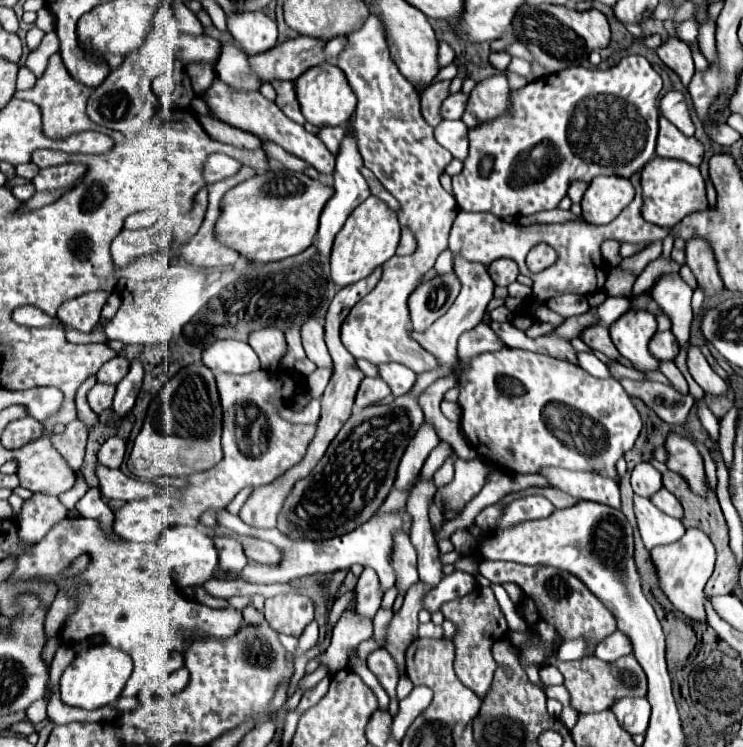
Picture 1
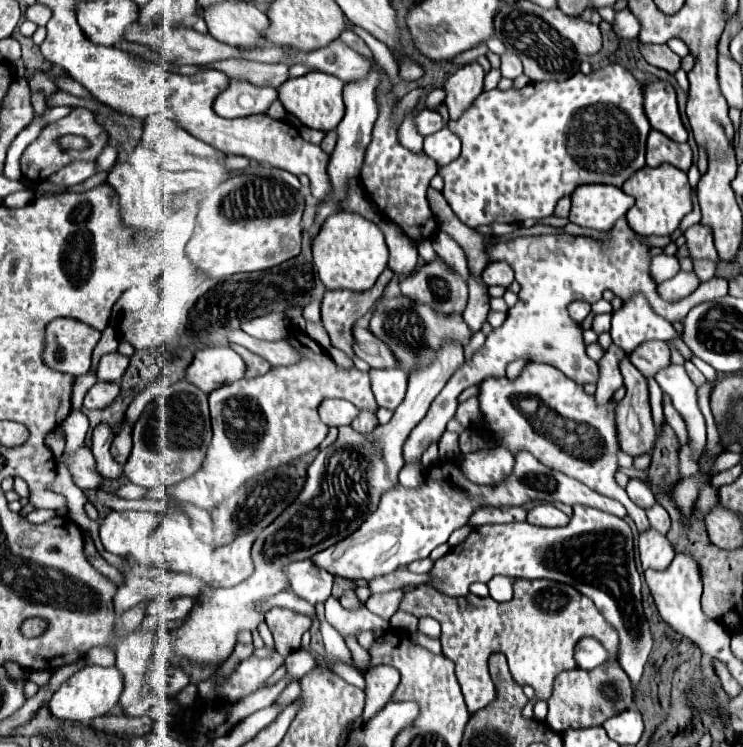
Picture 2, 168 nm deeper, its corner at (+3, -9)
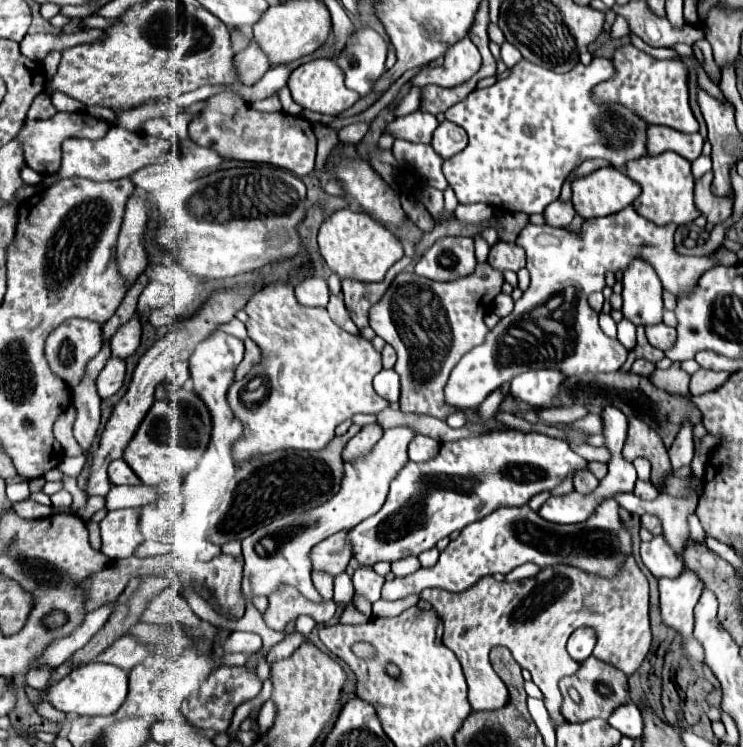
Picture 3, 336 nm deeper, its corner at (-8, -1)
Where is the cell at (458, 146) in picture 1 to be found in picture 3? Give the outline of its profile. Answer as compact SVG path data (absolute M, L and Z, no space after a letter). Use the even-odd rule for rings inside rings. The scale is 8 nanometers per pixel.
M441 121L439 127L433 133L433 141L431 141L433 149L443 157L449 159L453 155L457 155L465 145L467 145L467 133L465 129L461 129L455 123L449 121Z

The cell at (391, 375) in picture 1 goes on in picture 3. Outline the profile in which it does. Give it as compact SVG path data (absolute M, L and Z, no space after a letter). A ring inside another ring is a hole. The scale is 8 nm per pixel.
M383 369L379 375L375 375L373 379L373 387L375 391L387 399L387 401L399 401L399 375L393 369Z

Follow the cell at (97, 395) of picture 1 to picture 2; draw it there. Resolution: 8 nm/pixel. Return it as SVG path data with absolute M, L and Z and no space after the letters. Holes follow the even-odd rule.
M98 381L94 387L90 387L90 391L84 397L84 409L92 411L92 409L106 409L120 393L118 383L102 383Z

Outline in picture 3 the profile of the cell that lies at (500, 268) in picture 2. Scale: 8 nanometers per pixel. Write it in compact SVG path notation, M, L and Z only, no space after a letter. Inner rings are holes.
M497 241L487 257L487 263L493 269L499 271L519 271L525 267L525 251L517 243L507 243L507 241Z

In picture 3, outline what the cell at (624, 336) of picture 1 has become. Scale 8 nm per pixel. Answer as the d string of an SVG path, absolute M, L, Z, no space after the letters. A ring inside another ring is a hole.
M643 257L631 261L629 269L623 273L623 315L643 327L661 323L661 291L663 287L655 269L643 261Z

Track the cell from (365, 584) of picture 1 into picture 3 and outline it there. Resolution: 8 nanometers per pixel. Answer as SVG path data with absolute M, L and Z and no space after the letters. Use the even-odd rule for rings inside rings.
M405 557L405 559L399 559L391 565L391 571L397 575L397 577L405 577L405 575L411 575L419 569L419 559L417 557Z

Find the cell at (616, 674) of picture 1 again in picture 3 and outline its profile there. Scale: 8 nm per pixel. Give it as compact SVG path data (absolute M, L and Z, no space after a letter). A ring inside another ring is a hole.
M589 657L587 661L583 661L579 665L579 671L571 677L565 677L561 679L559 683L559 689L561 693L565 695L563 699L563 707L561 707L561 713L563 717L569 721L569 723L583 723L583 721L589 721L589 719L595 719L595 717L601 717L601 719L609 719L609 715L623 703L629 701L629 691L627 691L627 675L621 673L619 669L615 669L613 665L609 663L603 663L595 657ZM569 687L575 687L581 701L575 703L569 695L567 695L567 689Z

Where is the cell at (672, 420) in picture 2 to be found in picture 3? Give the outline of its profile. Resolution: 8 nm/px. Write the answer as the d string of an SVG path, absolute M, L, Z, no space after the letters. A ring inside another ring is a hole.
M685 423L683 429L679 431L679 435L675 437L673 445L669 447L669 459L671 459L671 467L673 469L681 469L681 467L689 467L691 459L693 459L693 439L691 439L691 425Z

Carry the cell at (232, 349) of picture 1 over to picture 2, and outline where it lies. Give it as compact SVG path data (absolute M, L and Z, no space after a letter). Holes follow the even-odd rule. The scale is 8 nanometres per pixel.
M206 347L196 351L194 361L186 369L186 379L200 387L204 393L210 393L212 389L224 385L224 383L234 383L246 375L246 365L242 357L238 357L230 347Z

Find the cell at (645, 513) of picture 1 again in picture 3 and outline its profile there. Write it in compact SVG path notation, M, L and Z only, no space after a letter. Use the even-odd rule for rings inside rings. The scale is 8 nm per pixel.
M661 535L653 537L653 541L649 543L641 543L641 559L655 579L659 577L675 579L679 577L679 571L683 571L683 563Z

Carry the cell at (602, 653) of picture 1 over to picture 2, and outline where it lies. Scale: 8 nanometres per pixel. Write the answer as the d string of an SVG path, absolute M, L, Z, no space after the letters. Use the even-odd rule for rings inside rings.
M584 637L576 647L576 663L580 669L596 669L606 665L612 659L612 655L592 637Z

